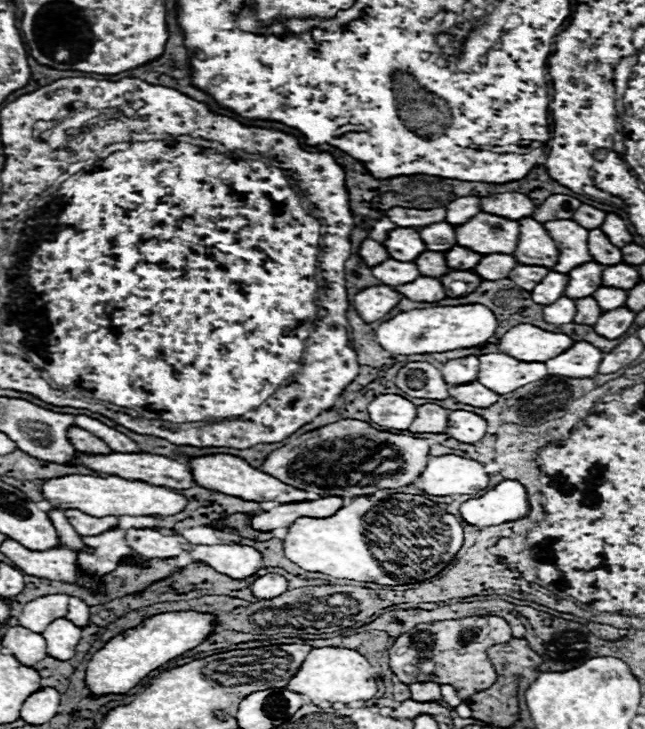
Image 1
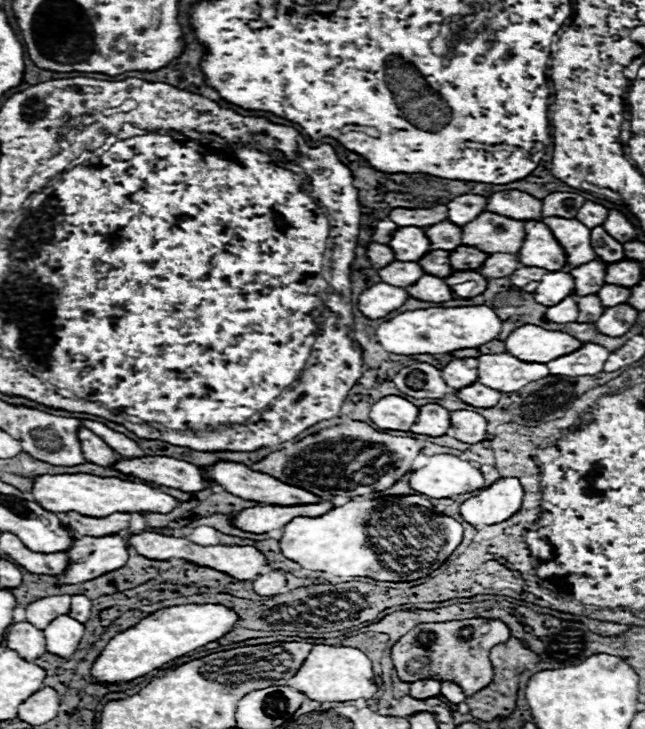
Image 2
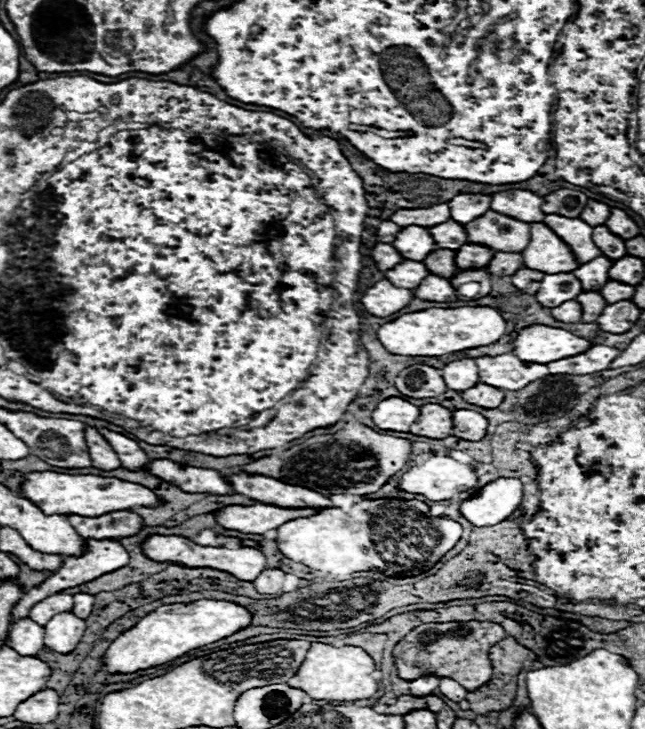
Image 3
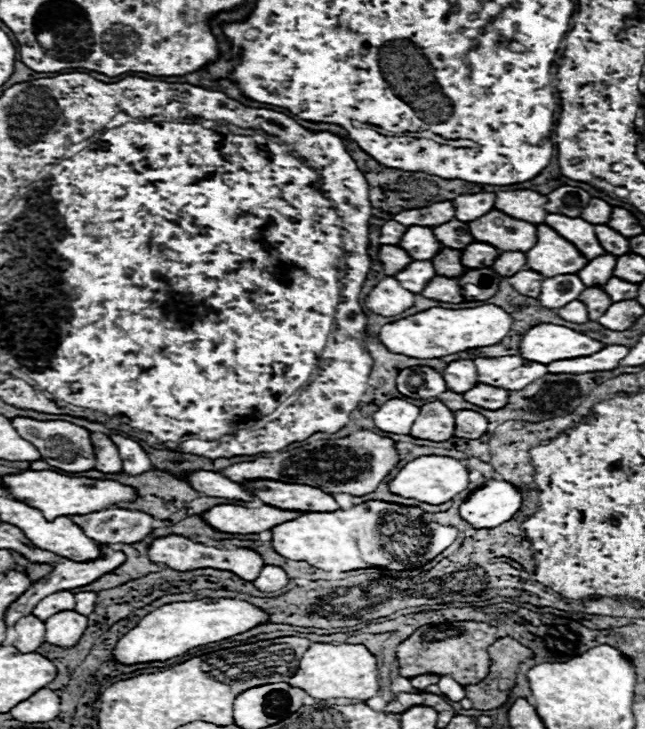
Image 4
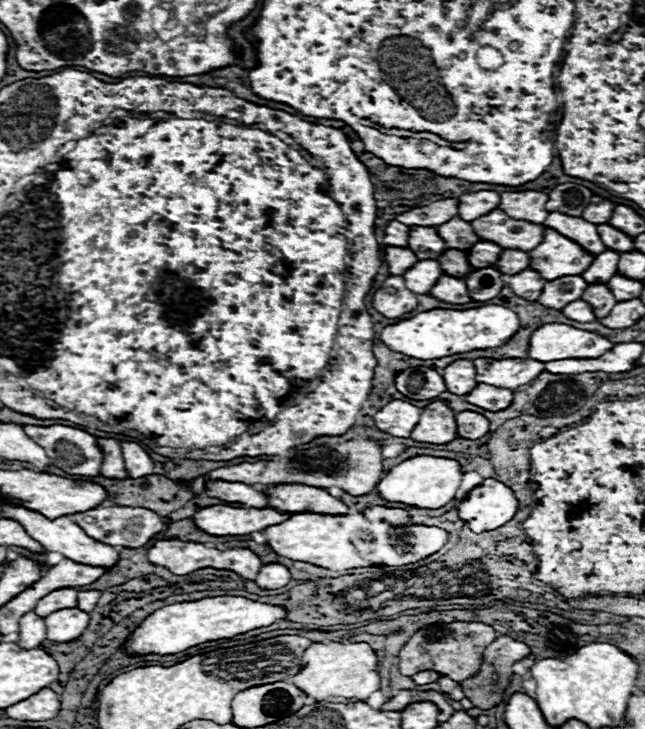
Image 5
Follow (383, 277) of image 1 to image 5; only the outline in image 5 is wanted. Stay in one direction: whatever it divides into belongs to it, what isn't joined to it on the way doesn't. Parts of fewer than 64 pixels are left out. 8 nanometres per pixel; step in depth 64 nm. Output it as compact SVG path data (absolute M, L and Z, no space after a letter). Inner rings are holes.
M420 260L402 276L406 280L406 288L416 294L428 294L430 286L434 286L434 280L438 280L438 276L444 276L444 272L438 260Z

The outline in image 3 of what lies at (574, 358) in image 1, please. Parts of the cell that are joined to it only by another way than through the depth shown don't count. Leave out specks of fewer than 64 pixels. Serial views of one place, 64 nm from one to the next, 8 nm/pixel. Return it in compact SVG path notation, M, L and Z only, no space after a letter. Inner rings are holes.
M596 344L588 352L570 356L570 360L556 360L554 364L548 364L548 368L550 368L550 374L574 374L574 376L594 374L594 372L608 370L610 360L614 360L614 356L618 356L620 352L622 350L618 348Z

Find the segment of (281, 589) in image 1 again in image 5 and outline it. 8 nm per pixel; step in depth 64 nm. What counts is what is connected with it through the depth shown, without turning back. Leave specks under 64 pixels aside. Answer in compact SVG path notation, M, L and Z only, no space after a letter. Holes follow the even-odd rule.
M270 562L270 564L264 564L258 578L254 580L260 588L282 588L290 582L290 570L284 566L284 564L276 564L276 562Z

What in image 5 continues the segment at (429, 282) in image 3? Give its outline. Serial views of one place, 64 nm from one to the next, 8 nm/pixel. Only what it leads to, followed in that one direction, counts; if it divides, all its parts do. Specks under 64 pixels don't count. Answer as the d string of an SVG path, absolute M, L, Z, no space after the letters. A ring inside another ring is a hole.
M446 274L434 284L434 288L430 290L430 296L438 298L442 302L450 302L450 304L472 302L466 282L462 278L454 278L454 276L446 276Z

